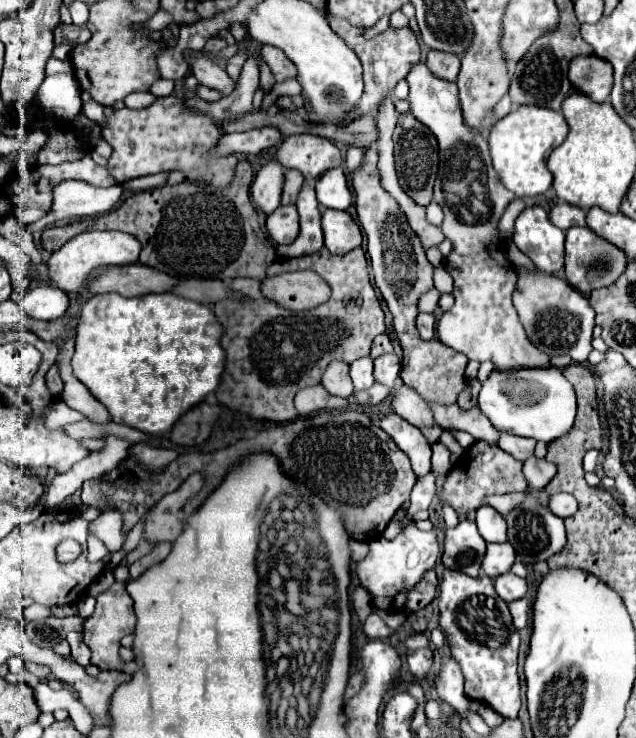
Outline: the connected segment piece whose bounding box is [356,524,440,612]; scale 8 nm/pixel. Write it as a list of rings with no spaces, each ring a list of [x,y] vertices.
[[[408,524],[394,540],[378,538],[370,542],[368,556],[356,564],[356,574],[360,584],[372,594],[374,606],[384,608],[388,612],[400,612],[406,602],[404,594],[420,580],[422,572],[434,568],[438,554],[440,546],[436,542],[436,534],[432,530],[422,532],[416,528],[416,524]]]

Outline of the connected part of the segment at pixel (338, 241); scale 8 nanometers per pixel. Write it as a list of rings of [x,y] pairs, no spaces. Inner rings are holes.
[[[324,210],[322,232],[324,232],[326,248],[338,256],[344,256],[346,252],[350,252],[362,244],[360,228],[348,212]]]

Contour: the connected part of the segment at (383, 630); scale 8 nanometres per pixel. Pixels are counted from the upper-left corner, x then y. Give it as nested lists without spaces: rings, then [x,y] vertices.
[[[370,614],[363,626],[364,633],[369,639],[386,639],[393,634],[384,621],[376,614]]]

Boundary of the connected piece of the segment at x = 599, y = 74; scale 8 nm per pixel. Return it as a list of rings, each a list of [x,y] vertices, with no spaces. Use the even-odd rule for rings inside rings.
[[[594,54],[576,56],[570,64],[568,78],[578,92],[590,96],[594,102],[606,102],[614,84],[612,64]]]

